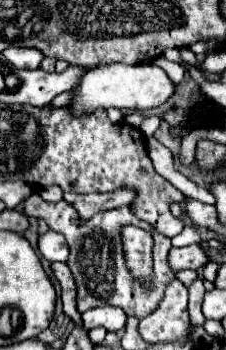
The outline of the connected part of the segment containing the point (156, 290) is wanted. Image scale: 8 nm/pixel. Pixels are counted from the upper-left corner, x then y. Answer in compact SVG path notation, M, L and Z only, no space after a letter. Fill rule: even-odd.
M33 191L29 195L29 199L25 201L25 213L29 217L43 219L53 231L63 233L63 237L67 239L69 249L71 249L67 265L69 265L69 269L75 277L75 283L77 283L77 309L79 309L79 313L93 309L93 307L101 307L101 305L115 305L115 307L121 307L127 315L143 319L151 311L155 311L157 303L163 299L165 285L171 279L175 279L175 273L171 271L171 267L167 263L171 239L163 237L149 223L137 219L135 215L125 215L125 207L111 209L111 211L99 211L91 219L83 221L79 217L79 213L67 201L49 203L49 201L43 201L37 191ZM125 225L135 225L139 229L153 233L155 245L153 245L153 285L151 287L147 287L145 283L135 279L125 265L123 239L121 239L121 231L119 231Z

